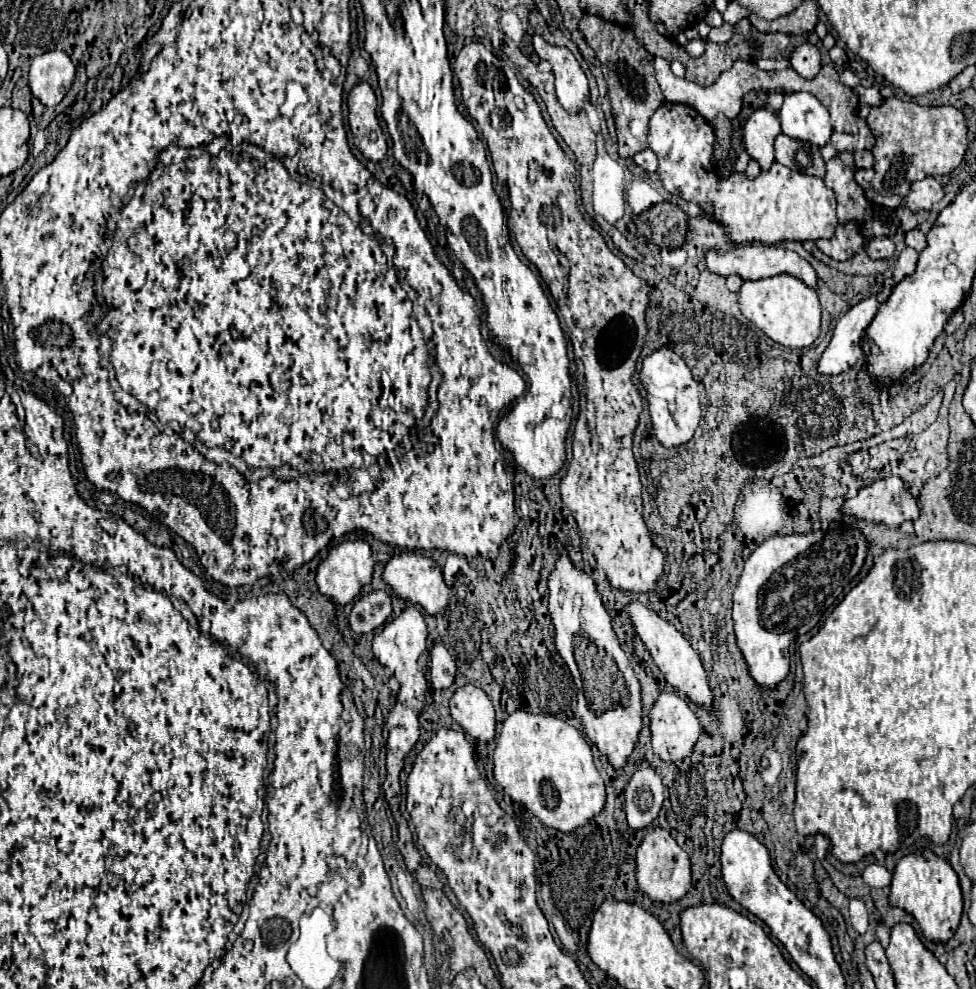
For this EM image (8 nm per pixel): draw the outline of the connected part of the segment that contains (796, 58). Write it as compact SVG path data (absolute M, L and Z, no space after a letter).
M805 42L801 44L799 48L795 48L795 52L791 54L789 58L791 62L791 68L803 76L803 78L815 78L821 70L821 54L819 54L819 48Z

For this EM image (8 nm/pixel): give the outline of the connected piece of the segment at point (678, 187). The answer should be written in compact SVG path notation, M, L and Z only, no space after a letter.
M665 102L651 118L649 122L649 148L659 158L657 174L663 182L663 188L671 192L673 196L681 196L685 200L697 202L703 210L709 214L721 218L723 228L729 232L729 238L737 244L741 242L765 242L775 244L783 240L831 240L835 236L837 228L837 200L835 192L831 192L821 178L791 172L787 166L781 166L779 162L773 162L773 166L767 172L761 172L755 180L749 180L745 174L733 174L727 180L719 180L715 172L711 170L711 154L713 154L713 130L707 124L707 120L695 112L695 108L687 108L687 104L671 104Z

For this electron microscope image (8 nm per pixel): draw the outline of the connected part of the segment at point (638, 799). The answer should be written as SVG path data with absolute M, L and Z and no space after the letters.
M641 764L625 788L625 800L627 800L625 812L629 826L633 830L649 826L657 818L663 798L665 792L661 776L657 774L655 768Z

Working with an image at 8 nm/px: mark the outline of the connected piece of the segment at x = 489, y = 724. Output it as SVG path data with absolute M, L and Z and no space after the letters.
M465 684L451 696L453 720L473 738L489 742L495 734L495 710L483 688Z

